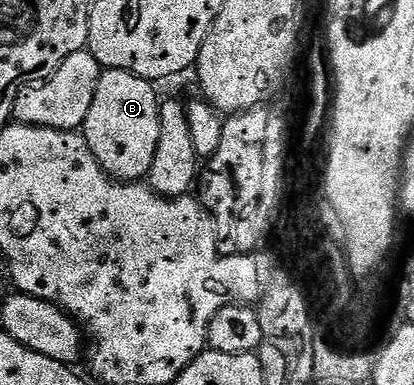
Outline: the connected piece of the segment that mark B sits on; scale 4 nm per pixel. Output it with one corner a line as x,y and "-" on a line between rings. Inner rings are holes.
105,70
101,75
91,112
83,127
85,143
109,177
137,182
148,175
155,148
159,148
161,108
154,83
126,70

